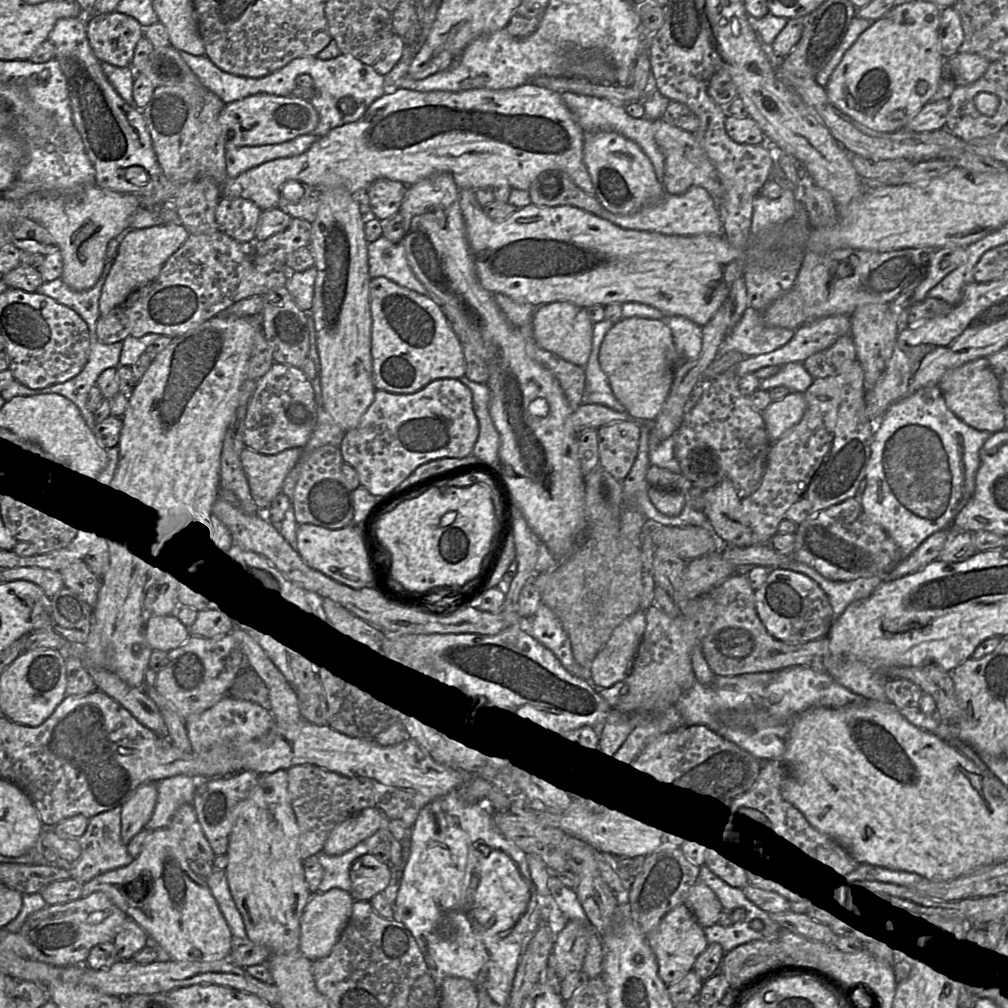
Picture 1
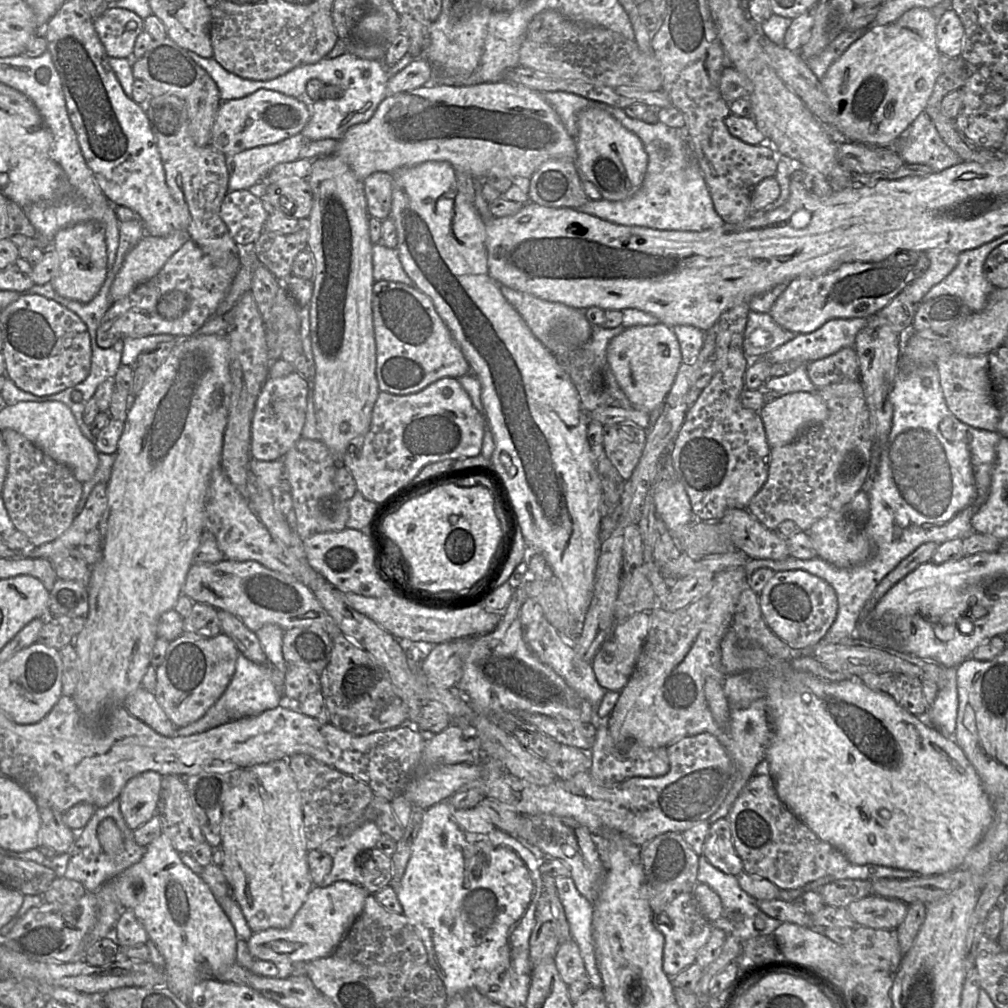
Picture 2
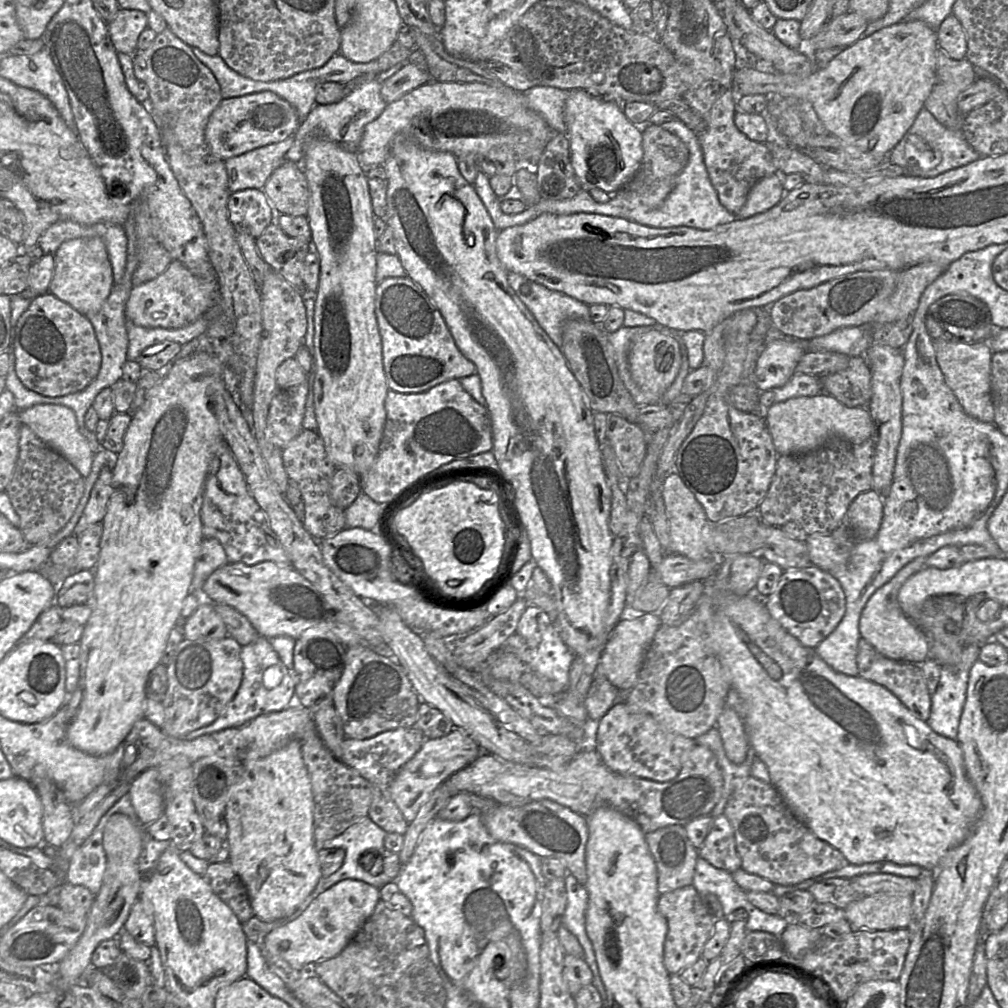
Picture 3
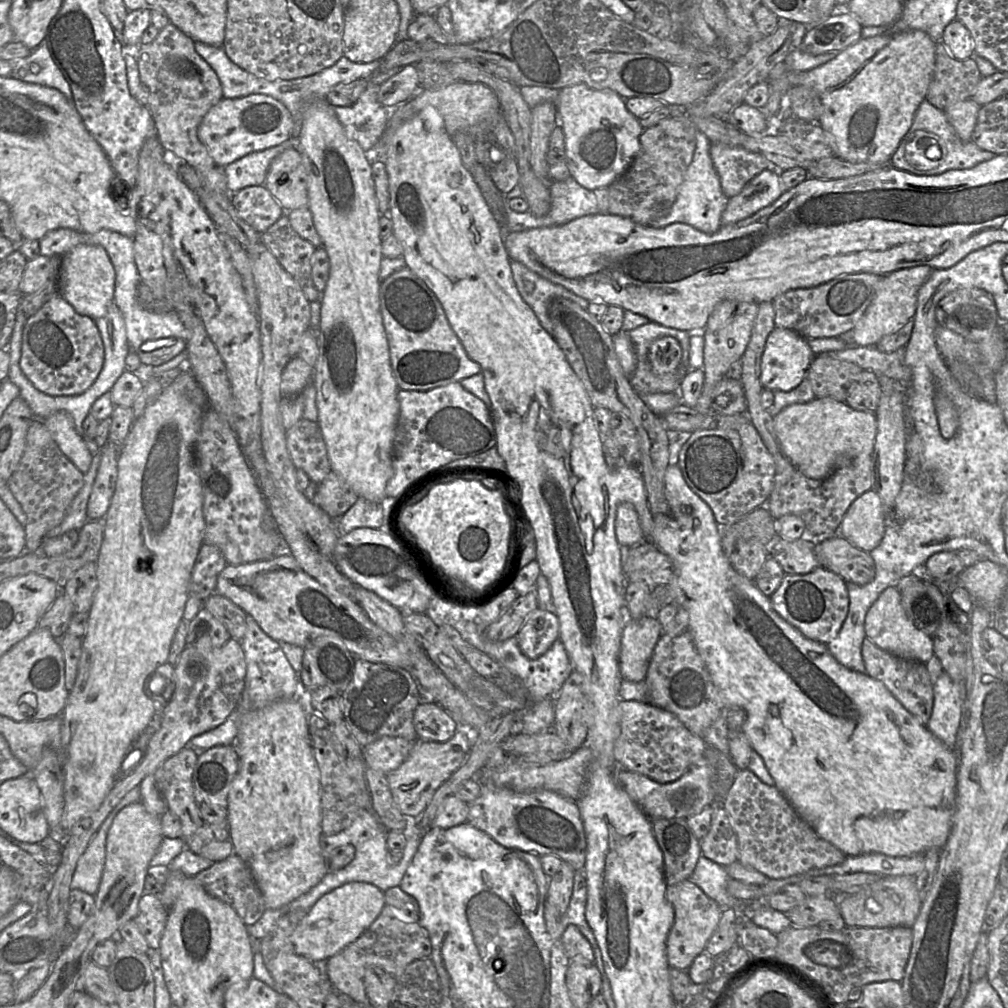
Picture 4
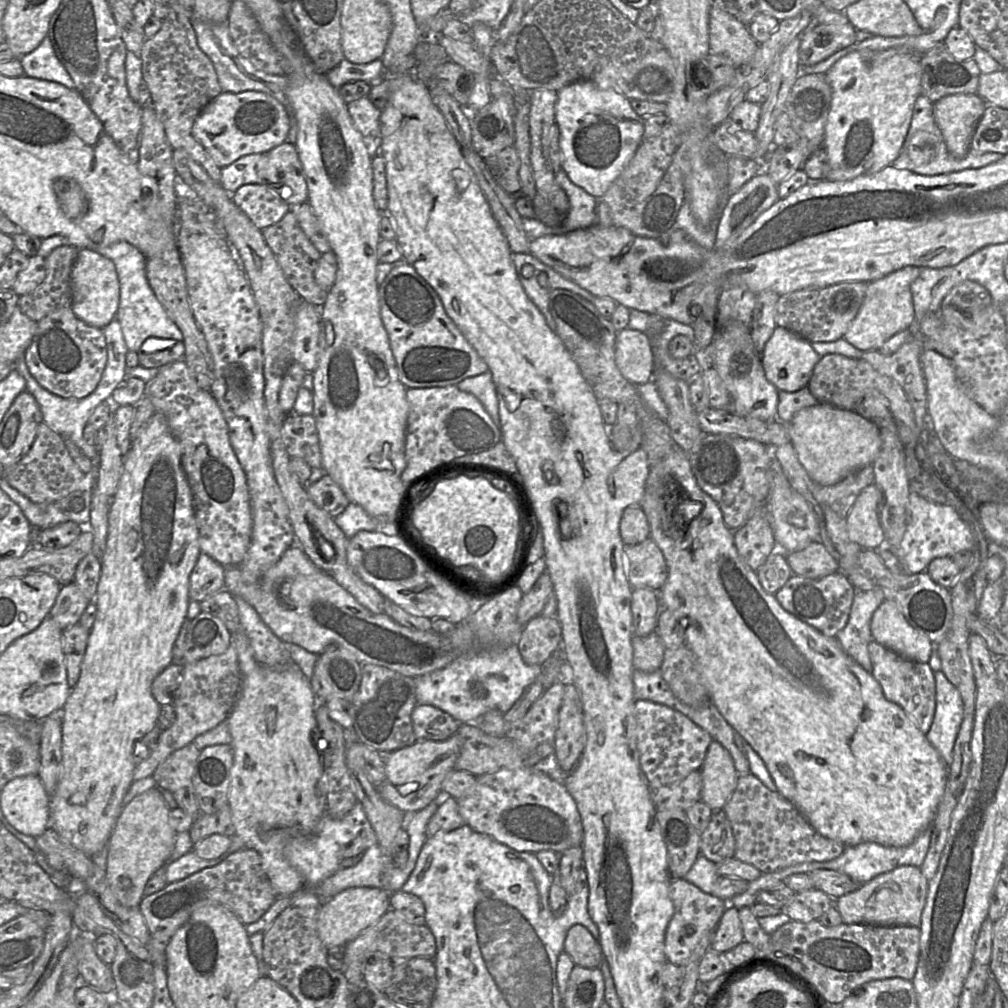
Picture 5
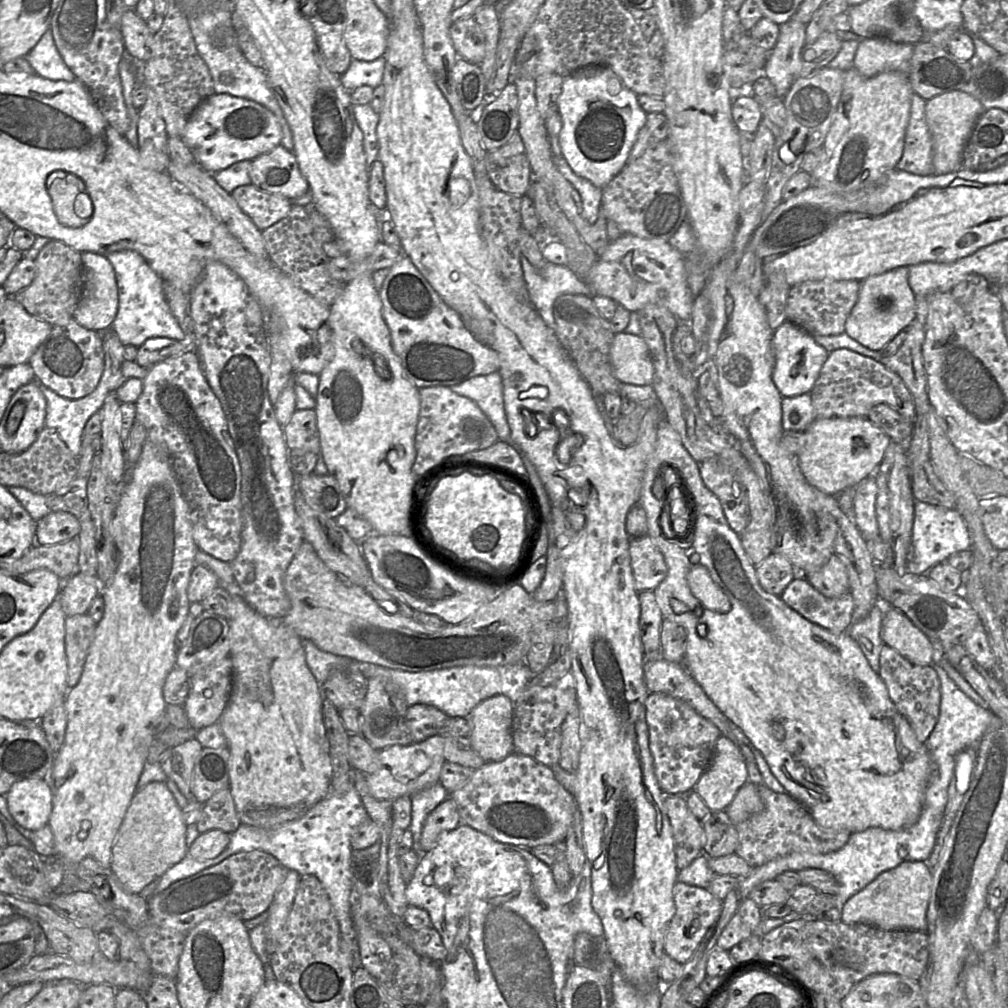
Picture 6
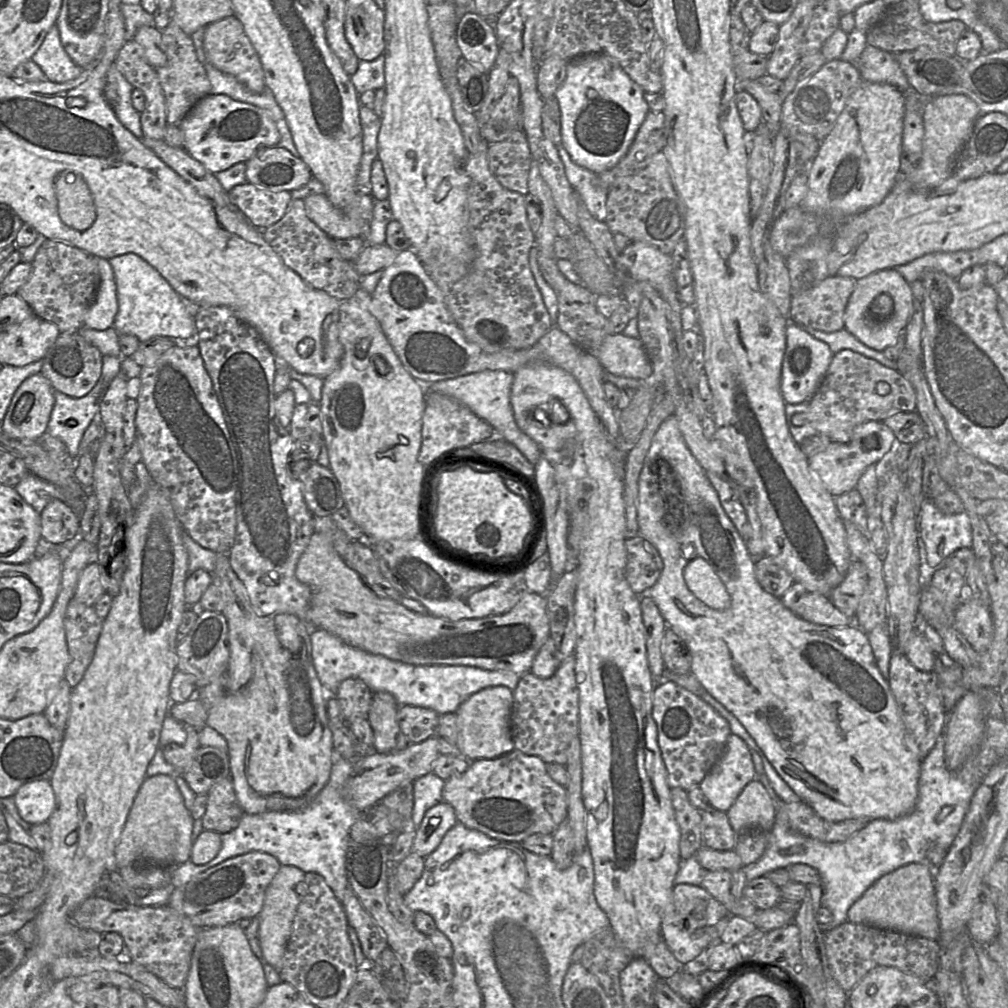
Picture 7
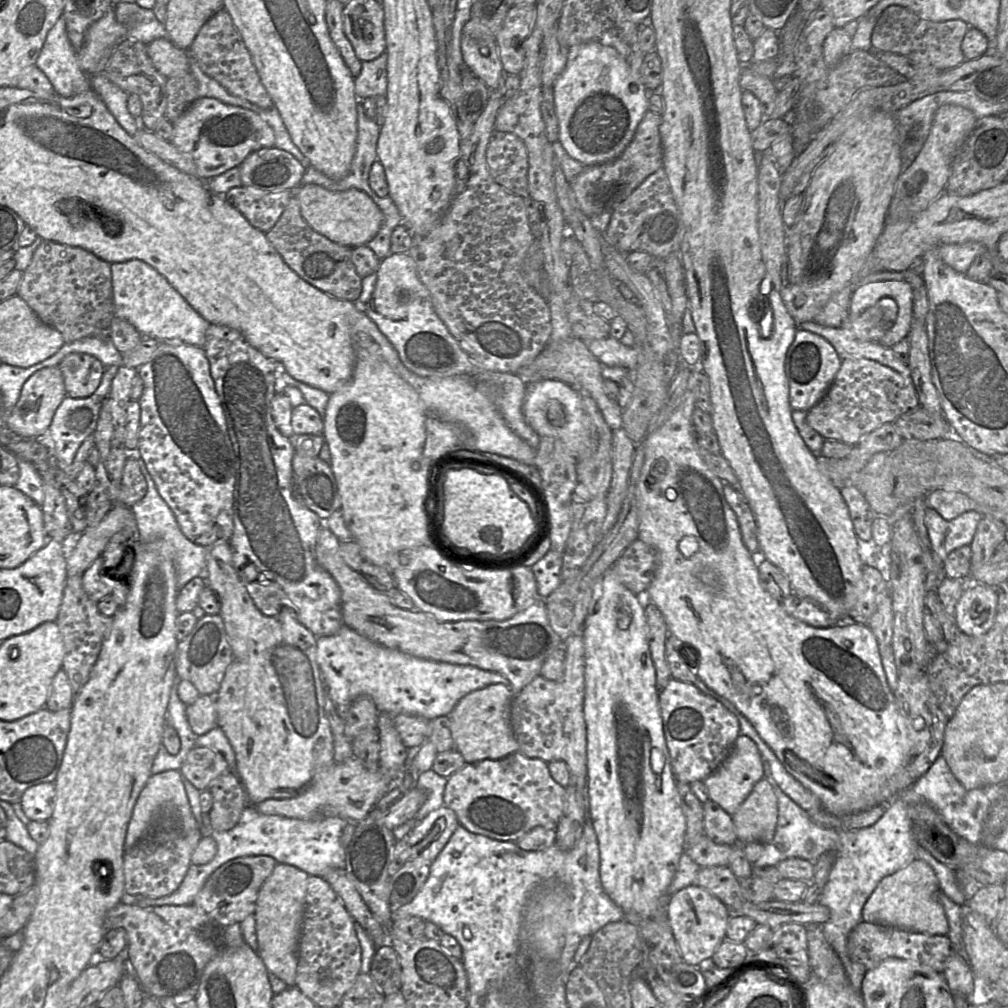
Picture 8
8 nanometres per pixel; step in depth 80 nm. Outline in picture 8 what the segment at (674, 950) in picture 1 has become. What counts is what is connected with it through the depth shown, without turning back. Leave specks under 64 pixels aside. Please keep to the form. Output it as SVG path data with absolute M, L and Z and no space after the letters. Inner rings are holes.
M692 884L673 895L665 905L665 916L684 962L697 966L711 959L719 944L725 939L731 911L713 894Z

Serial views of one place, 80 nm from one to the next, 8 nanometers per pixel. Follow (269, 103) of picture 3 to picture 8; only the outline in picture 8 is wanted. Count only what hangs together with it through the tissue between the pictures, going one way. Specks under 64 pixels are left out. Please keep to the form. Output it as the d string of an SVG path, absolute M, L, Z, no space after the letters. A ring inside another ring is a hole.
M215 98L195 100L172 125L170 142L192 159L198 176L205 181L240 166L252 152L274 147L275 143L272 128L257 113Z

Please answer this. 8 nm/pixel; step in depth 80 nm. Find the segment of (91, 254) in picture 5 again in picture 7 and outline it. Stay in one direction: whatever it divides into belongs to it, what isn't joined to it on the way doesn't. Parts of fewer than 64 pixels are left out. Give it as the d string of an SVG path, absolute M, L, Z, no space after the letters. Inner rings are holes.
M97 258L100 282L93 302L84 316L84 327L106 330L114 327L118 298L114 272L109 259Z

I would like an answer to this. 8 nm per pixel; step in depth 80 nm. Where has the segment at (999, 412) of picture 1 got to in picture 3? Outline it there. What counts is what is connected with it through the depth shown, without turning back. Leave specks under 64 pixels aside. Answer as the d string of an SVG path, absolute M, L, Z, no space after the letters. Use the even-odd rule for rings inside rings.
M938 339L934 343L937 363L946 384L953 391L965 413L979 421L993 423L991 395L991 359L993 351L988 341L964 342Z

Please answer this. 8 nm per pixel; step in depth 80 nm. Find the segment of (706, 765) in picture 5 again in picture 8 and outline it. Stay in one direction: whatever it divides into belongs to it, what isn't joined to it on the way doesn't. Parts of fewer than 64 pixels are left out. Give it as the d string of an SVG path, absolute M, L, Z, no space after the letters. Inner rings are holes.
M740 734L728 757L703 781L709 799L732 816L750 794L754 785L763 778L764 770L761 753L752 739Z

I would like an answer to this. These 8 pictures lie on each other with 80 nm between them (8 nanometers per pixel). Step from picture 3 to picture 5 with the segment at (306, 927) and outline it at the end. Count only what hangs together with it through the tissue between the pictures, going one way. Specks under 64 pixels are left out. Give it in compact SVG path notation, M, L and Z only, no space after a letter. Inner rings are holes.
M352 887L324 900L317 917L317 931L324 946L329 951L344 948L391 908L389 897L390 893L376 887Z

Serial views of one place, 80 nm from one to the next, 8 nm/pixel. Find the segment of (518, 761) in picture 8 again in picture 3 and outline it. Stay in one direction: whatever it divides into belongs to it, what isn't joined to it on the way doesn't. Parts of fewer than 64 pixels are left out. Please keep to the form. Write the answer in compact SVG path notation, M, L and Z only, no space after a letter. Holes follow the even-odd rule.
M549 799L530 802L519 807L497 805L482 815L482 821L489 834L497 841L523 847L543 858L561 860L580 884L586 885L586 846L589 830L586 817Z

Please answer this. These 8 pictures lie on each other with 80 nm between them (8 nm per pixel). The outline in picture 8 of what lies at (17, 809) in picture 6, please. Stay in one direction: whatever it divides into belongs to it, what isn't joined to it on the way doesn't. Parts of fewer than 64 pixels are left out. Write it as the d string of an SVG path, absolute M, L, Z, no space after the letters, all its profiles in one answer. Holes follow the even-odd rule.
M44 782L29 787L23 793L20 804L30 821L46 821L50 819L55 804L55 786Z

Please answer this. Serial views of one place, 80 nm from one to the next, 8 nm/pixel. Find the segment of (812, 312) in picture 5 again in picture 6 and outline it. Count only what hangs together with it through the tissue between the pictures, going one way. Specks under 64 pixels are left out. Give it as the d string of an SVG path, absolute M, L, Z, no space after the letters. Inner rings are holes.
M812 280L790 287L786 319L811 335L832 336L845 332L845 323L858 299L861 281Z

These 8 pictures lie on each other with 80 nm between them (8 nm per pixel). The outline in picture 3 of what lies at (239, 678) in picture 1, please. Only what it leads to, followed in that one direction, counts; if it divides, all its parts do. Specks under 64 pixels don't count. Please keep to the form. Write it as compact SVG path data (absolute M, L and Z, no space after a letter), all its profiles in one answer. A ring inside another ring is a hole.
M259 636L251 644L242 646L240 653L243 662L243 678L235 697L214 722L190 732L183 737L184 739L193 740L201 735L239 727L260 715L282 711L296 702L295 687L298 677L281 661L269 639Z

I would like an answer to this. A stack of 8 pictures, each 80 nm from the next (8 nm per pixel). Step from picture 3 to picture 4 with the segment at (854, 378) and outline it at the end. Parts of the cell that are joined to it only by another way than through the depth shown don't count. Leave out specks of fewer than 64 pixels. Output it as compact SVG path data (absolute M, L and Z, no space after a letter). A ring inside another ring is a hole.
M862 370L851 382L845 403L859 411L875 413L881 397L878 376L869 370Z

